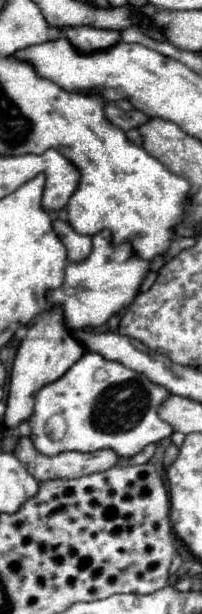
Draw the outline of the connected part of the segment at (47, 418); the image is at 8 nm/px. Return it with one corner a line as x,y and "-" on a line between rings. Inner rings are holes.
85,352
59,380
43,386
39,394
35,396
35,410
29,418
31,424
31,440
39,452
45,456
53,456
59,452
75,450
75,452
95,452
95,450
113,450
121,458
131,458
139,454
147,444
161,442
163,438
173,434
171,424
159,418
157,408
169,398
169,392
163,386
153,384
147,376
129,370
127,366
119,362
105,360
99,354
-
49,424
55,424
55,430
49,428

